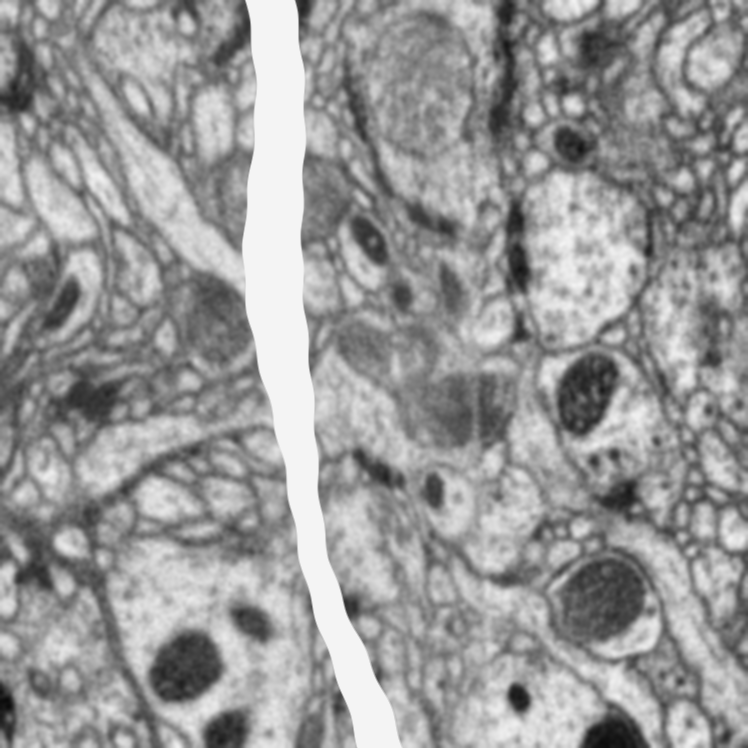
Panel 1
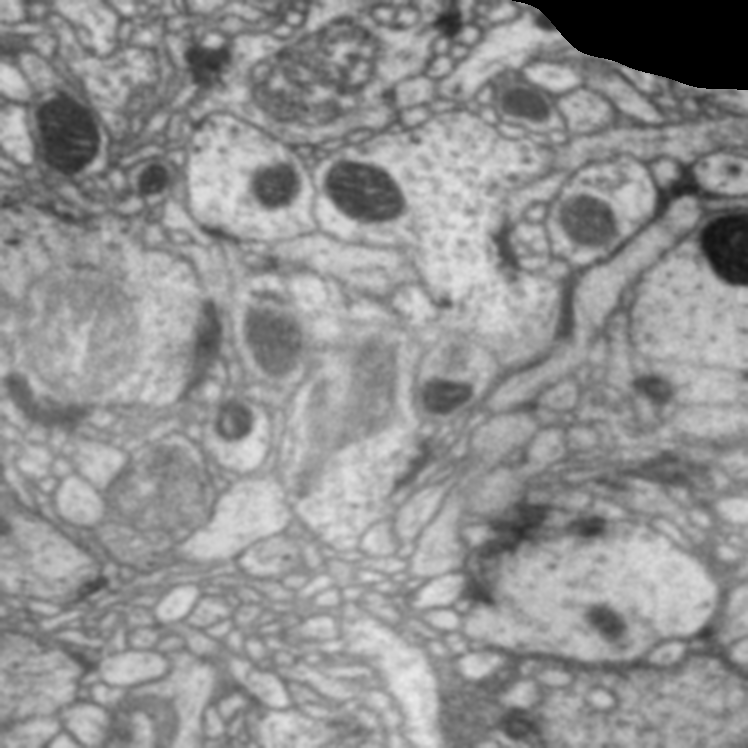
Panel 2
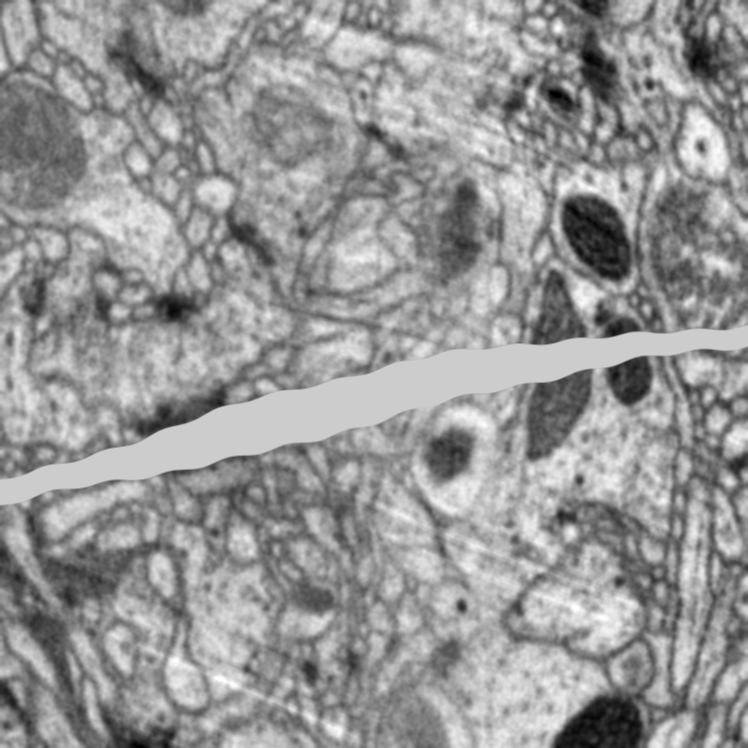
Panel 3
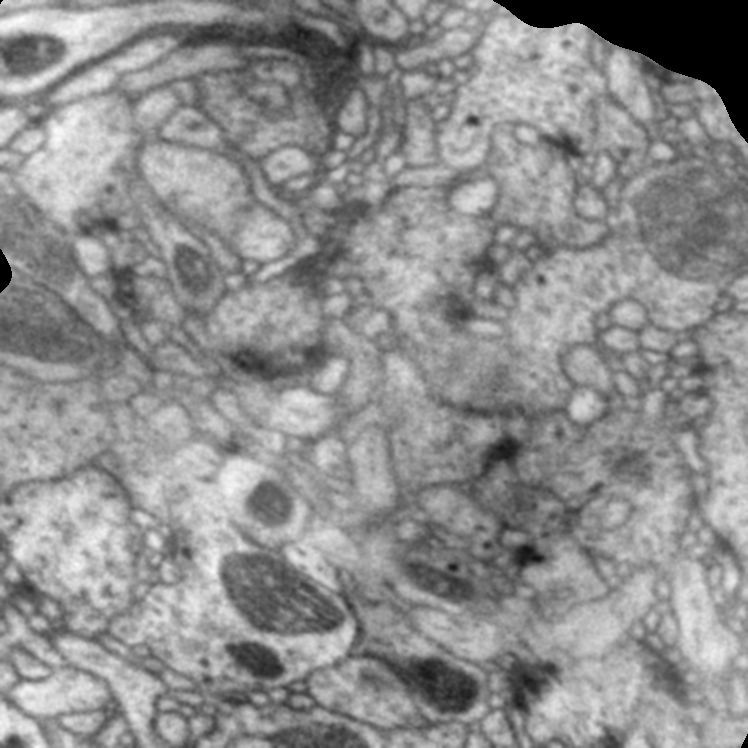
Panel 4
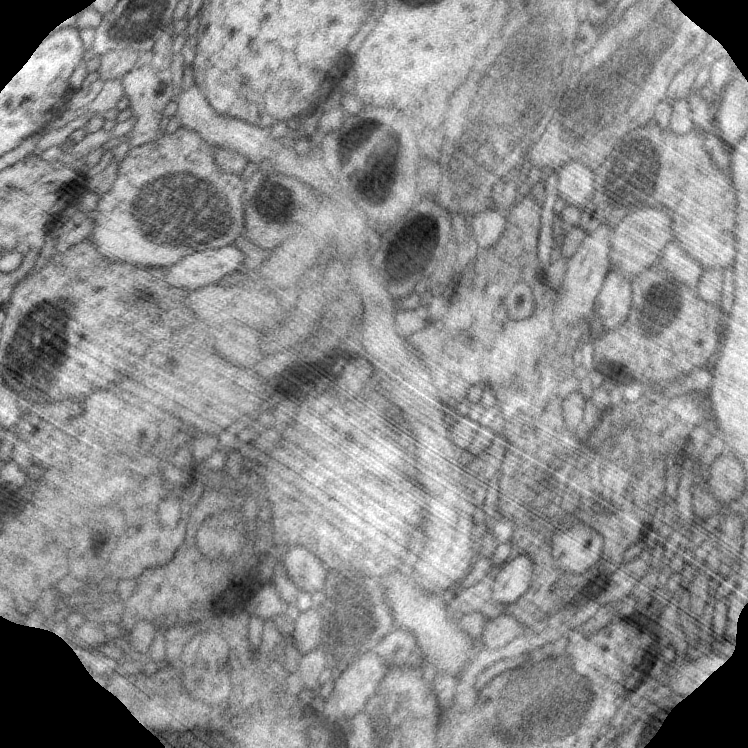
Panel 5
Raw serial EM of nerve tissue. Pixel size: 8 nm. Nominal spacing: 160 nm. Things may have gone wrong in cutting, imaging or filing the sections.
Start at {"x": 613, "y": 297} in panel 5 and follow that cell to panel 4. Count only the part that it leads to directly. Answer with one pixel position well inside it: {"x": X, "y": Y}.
{"x": 290, "y": 160}

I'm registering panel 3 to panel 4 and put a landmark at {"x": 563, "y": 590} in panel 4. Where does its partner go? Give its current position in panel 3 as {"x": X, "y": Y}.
{"x": 401, "y": 101}

